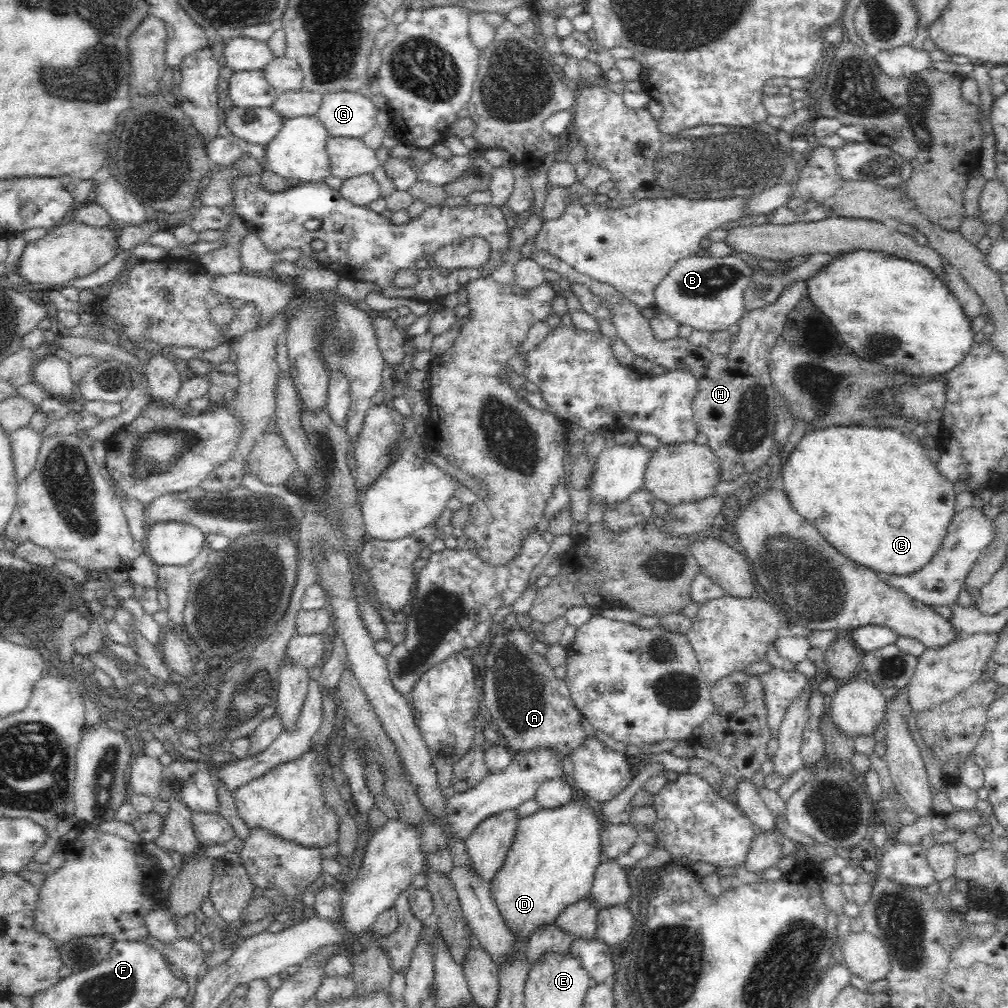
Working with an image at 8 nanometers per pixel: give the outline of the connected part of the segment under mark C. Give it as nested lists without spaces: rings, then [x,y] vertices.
[[[890,422],[874,427],[832,426],[804,434],[783,464],[781,474],[794,510],[814,524],[838,552],[884,577],[904,576],[928,564],[955,515],[956,489],[951,480],[942,476],[929,454],[917,437],[893,428]]]

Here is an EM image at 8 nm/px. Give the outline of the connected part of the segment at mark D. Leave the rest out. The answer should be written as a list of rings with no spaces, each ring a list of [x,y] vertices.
[[[574,796],[570,801],[566,802],[564,806],[558,806],[558,808],[539,808],[535,813],[525,817],[520,817],[518,821],[517,833],[514,842],[511,844],[507,857],[500,867],[500,870],[494,875],[494,878],[490,881],[492,898],[495,898],[496,905],[503,916],[504,922],[508,925],[508,928],[513,934],[519,934],[521,938],[530,936],[530,932],[542,924],[552,924],[555,918],[560,915],[568,906],[572,903],[576,903],[581,899],[588,898],[591,893],[591,886],[593,885],[593,874],[595,868],[602,862],[601,860],[601,842],[600,833],[605,822],[601,814],[596,814],[596,810],[588,803],[588,798],[585,796]]]

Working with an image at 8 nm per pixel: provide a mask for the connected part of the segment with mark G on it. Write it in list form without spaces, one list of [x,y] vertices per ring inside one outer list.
[[[340,91],[332,94],[323,94],[321,97],[322,104],[315,115],[323,122],[332,137],[360,139],[376,124],[379,109],[370,99],[370,96],[362,95],[358,91]]]

